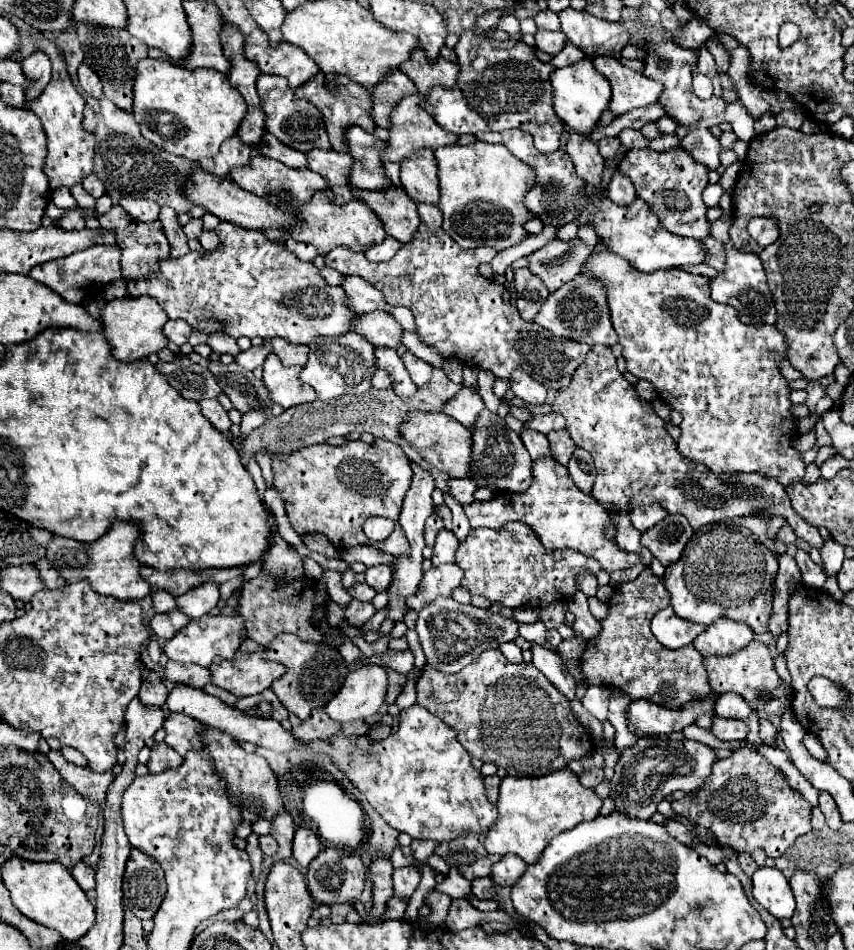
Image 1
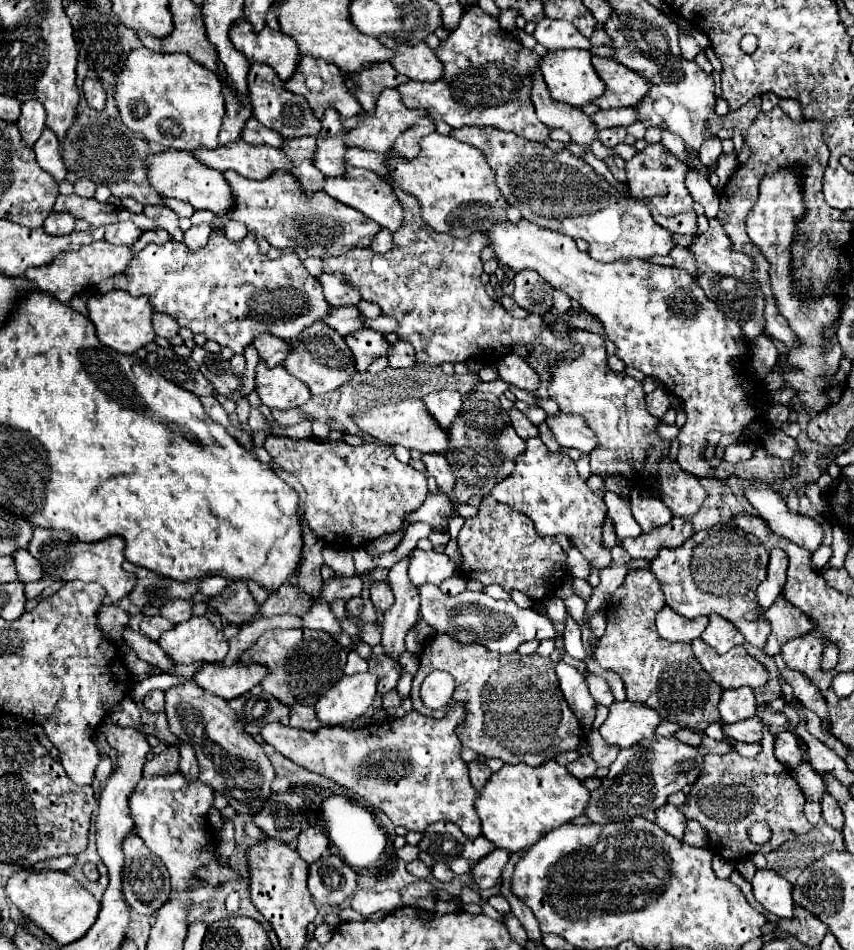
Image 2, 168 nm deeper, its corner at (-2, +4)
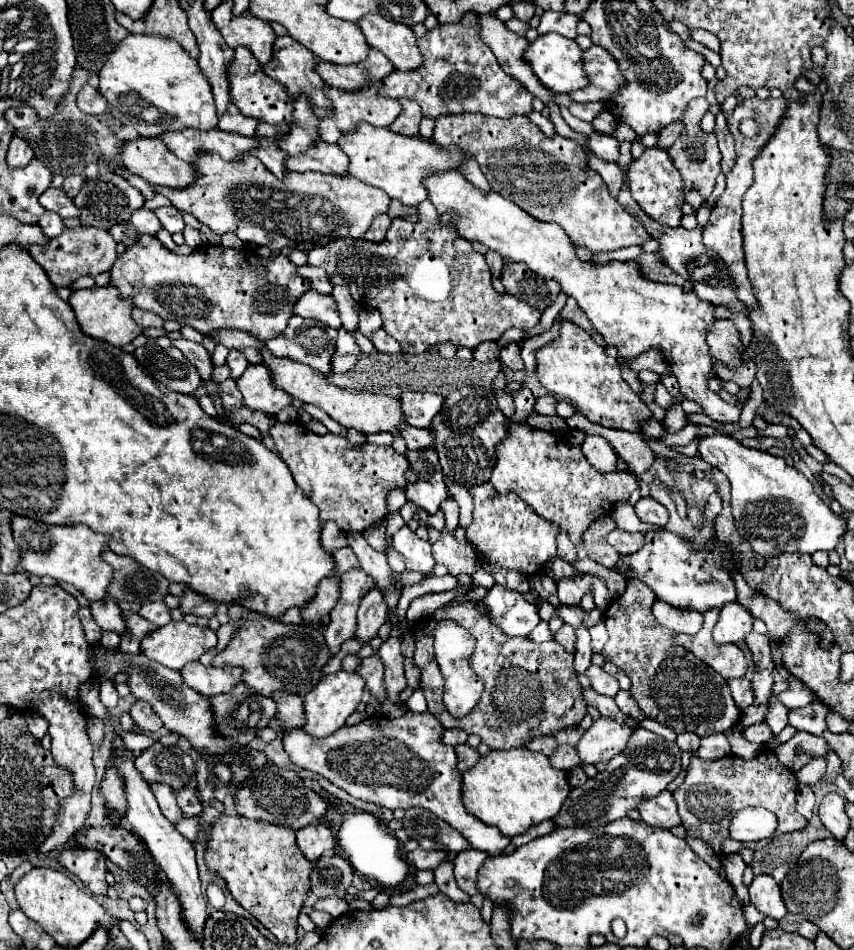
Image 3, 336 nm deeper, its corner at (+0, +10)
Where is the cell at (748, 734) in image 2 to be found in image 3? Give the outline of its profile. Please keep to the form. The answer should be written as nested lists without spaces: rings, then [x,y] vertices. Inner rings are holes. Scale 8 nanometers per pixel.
[[[767,722],[747,726],[747,728],[741,730],[741,734],[743,734],[749,742],[757,742],[757,744],[765,744],[765,742],[773,736],[773,732],[771,732],[771,728],[769,728]]]

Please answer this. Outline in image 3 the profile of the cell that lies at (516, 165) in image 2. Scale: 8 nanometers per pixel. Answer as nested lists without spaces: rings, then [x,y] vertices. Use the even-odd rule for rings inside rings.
[[[447,114],[435,118],[435,134],[433,138],[441,146],[459,144],[461,150],[469,152],[481,166],[481,172],[489,180],[491,188],[501,194],[503,198],[515,202],[519,208],[523,208],[527,214],[541,222],[557,222],[569,238],[577,246],[587,246],[593,254],[619,250],[623,246],[643,246],[651,234],[643,228],[643,224],[623,210],[623,206],[611,198],[603,178],[593,172],[587,164],[587,156],[581,150],[581,146],[573,138],[547,138],[529,118],[525,116],[513,116],[513,118],[489,118],[481,114]]]

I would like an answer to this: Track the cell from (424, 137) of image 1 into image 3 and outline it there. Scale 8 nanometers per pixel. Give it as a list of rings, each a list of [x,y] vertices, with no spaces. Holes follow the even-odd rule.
[[[371,84],[359,92],[341,92],[337,88],[325,88],[327,98],[333,102],[333,116],[331,118],[323,118],[321,120],[321,138],[329,144],[337,144],[341,140],[341,136],[345,136],[347,132],[355,130],[361,122],[369,122],[373,126],[391,126],[395,122],[395,118],[401,114],[401,104],[397,100],[389,100],[383,98],[379,94],[379,84]]]

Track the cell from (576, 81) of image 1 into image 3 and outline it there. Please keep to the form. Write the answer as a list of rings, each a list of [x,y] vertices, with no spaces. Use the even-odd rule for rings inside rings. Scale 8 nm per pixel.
[[[559,34],[539,36],[535,42],[531,42],[525,58],[529,58],[529,64],[537,74],[537,78],[541,80],[541,84],[555,94],[569,94],[589,84],[589,78],[583,70],[583,50],[575,40],[561,38]]]

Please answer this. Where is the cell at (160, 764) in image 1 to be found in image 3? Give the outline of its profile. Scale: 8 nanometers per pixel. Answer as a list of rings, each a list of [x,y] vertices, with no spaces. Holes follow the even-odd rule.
[[[155,742],[135,758],[135,768],[147,782],[165,782],[177,792],[195,774],[193,760],[177,746]]]

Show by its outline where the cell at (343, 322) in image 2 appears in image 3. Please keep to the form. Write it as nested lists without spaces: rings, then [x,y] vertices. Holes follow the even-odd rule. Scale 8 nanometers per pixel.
[[[309,290],[309,294],[303,294],[297,300],[295,312],[301,318],[313,318],[313,320],[319,320],[331,328],[341,328],[341,318],[337,312],[335,298],[319,294],[317,290]]]

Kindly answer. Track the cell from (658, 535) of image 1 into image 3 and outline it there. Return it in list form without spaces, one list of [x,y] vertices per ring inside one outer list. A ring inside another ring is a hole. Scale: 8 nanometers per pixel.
[[[613,530],[613,532],[609,534],[607,542],[609,542],[621,556],[625,556],[625,554],[633,554],[633,552],[641,550],[643,544],[645,544],[645,538],[643,538],[643,534],[631,534],[631,532],[625,532],[625,530]]]

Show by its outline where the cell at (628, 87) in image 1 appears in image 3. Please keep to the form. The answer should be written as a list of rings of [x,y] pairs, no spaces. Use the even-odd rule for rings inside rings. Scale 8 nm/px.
[[[591,46],[585,50],[583,62],[589,76],[589,86],[571,94],[575,102],[607,102],[619,88],[627,84],[615,58],[607,50],[601,50],[601,46]]]

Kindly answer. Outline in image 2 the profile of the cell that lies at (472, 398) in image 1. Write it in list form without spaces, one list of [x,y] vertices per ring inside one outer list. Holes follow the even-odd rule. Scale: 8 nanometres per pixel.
[[[453,390],[433,392],[433,394],[423,398],[423,404],[425,404],[427,412],[431,412],[435,422],[443,430],[449,430],[453,418],[459,414],[459,408],[461,408],[463,402],[465,402],[465,396],[459,394],[459,392],[453,392]]]

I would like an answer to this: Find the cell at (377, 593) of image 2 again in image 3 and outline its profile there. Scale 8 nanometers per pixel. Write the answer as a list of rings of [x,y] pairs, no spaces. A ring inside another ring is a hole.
[[[373,588],[365,594],[365,598],[361,600],[359,612],[357,612],[357,638],[361,642],[369,642],[369,638],[373,638],[379,630],[381,624],[387,622],[387,604],[385,604],[385,592],[379,588]]]

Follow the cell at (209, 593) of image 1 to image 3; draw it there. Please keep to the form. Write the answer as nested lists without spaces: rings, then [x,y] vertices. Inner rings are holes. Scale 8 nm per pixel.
[[[161,600],[161,602],[145,602],[139,610],[139,614],[143,618],[147,618],[149,622],[157,624],[157,626],[165,626],[169,620],[171,620],[171,610],[167,608],[167,604]]]

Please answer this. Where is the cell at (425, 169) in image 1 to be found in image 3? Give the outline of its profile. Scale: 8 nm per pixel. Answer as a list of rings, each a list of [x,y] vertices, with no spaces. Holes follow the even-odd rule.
[[[399,100],[403,104],[403,114],[399,114],[399,118],[393,122],[391,130],[407,130],[409,136],[417,136],[419,134],[419,122],[421,122],[421,108],[417,106],[417,102],[413,100]]]

